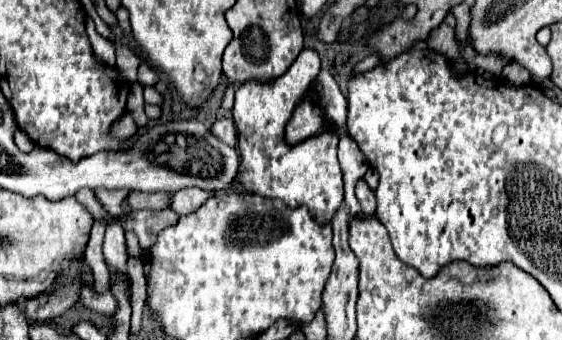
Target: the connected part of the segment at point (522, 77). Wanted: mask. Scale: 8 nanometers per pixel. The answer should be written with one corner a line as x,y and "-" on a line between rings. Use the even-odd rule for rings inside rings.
511,62
511,64
507,64
503,68
501,78
505,82
513,84
513,86
527,86
527,84
531,84
531,74
521,64
515,64
515,62

